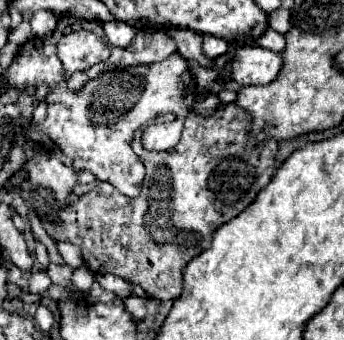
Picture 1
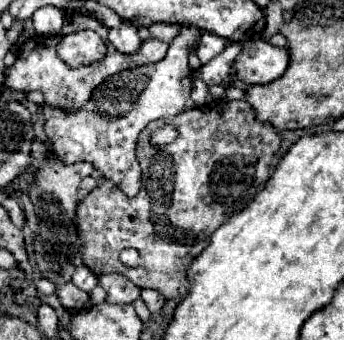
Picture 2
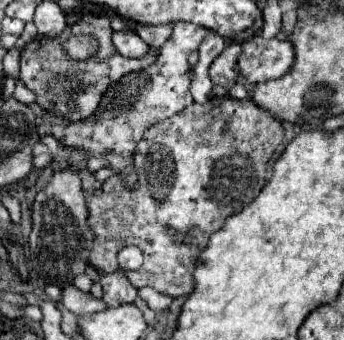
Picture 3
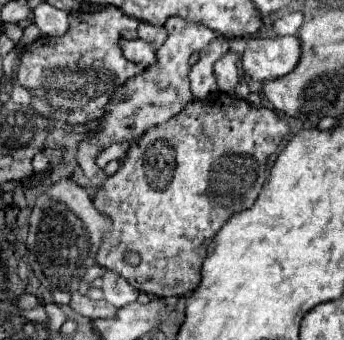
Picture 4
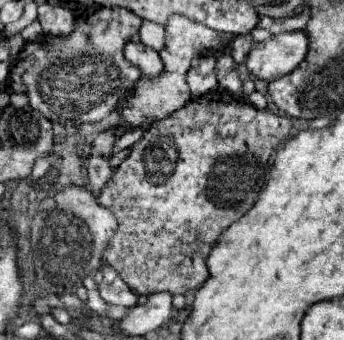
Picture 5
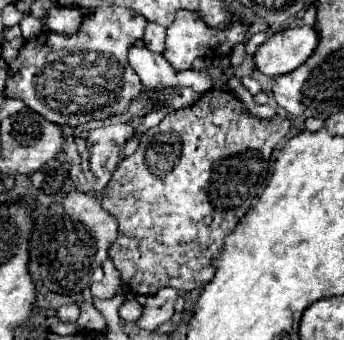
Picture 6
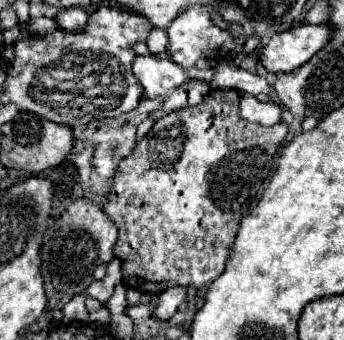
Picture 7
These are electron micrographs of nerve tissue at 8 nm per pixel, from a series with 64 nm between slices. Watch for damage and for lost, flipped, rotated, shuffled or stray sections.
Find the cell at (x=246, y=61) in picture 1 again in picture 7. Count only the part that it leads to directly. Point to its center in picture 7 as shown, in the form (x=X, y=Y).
(x=289, y=51)

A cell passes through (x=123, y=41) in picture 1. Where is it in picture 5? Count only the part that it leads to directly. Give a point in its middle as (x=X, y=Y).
(x=138, y=54)

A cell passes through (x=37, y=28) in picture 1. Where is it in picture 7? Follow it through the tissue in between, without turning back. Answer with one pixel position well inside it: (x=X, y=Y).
(x=73, y=20)

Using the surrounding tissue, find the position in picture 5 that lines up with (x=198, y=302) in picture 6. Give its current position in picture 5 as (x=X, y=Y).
(x=198, y=302)

